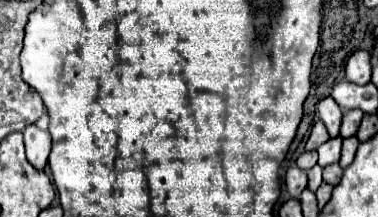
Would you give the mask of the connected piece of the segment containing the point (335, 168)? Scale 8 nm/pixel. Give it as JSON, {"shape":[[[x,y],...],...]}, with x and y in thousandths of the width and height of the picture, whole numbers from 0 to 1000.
{"shape":[[[873,756],[857,774],[857,839],[862,848],[889,857],[899,839],[899,820],[905,820],[905,774],[894,756]]]}

